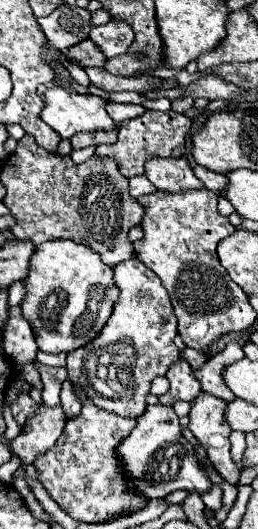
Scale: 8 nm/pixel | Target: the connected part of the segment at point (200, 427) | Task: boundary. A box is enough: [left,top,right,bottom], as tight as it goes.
[188,393,240,485]

